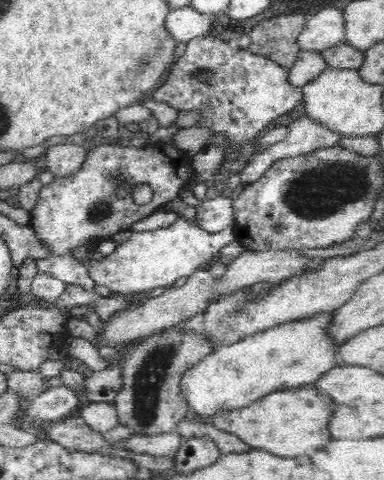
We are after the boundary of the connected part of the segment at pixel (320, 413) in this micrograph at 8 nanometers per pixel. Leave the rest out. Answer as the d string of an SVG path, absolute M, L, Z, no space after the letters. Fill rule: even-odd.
M312 384L275 391L246 407L217 412L211 423L217 430L235 435L253 448L280 457L298 457L330 443L332 437L328 433L328 425L333 407L332 401L324 394L316 393L316 384Z

